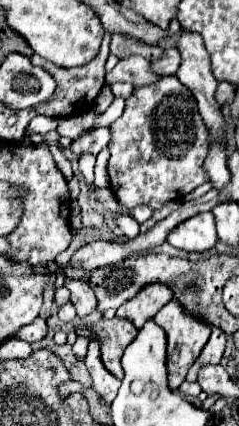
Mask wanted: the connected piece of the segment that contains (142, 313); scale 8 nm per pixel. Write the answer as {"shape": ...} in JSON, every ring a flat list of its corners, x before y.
{"shape":[[149,285,147,289,141,289,131,301,127,301,123,307,117,309,117,317,129,319,135,329,141,329,149,319,157,315,157,311,169,303,171,291,165,285]]}

